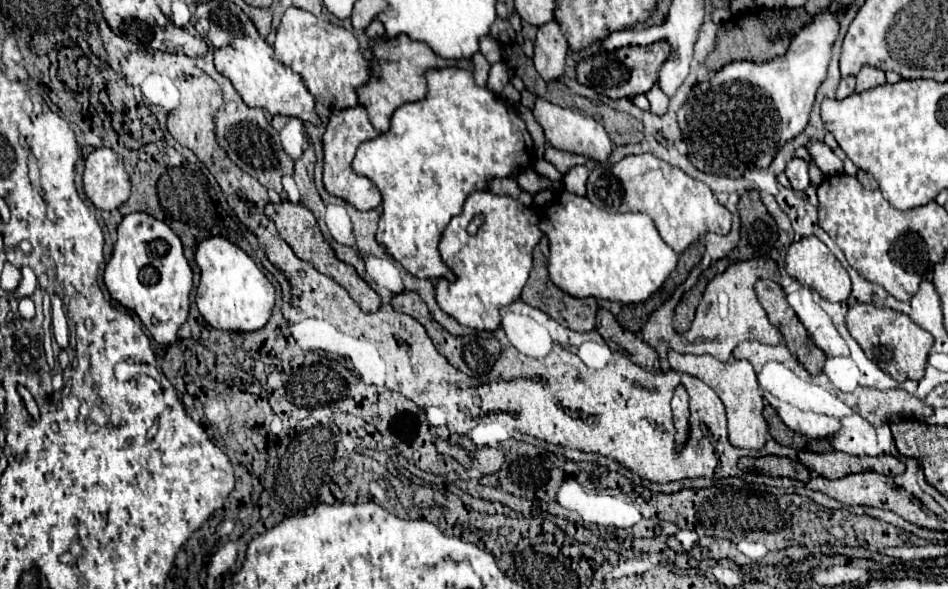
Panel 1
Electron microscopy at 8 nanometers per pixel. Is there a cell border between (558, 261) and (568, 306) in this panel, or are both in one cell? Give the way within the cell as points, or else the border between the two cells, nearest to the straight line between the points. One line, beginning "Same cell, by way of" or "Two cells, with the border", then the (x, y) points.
Two cells, with the border (546, 237), (548, 238), (550, 250), (547, 266), (550, 279), (554, 282), (554, 285), (578, 299), (585, 299), (586, 297), (595, 298)

